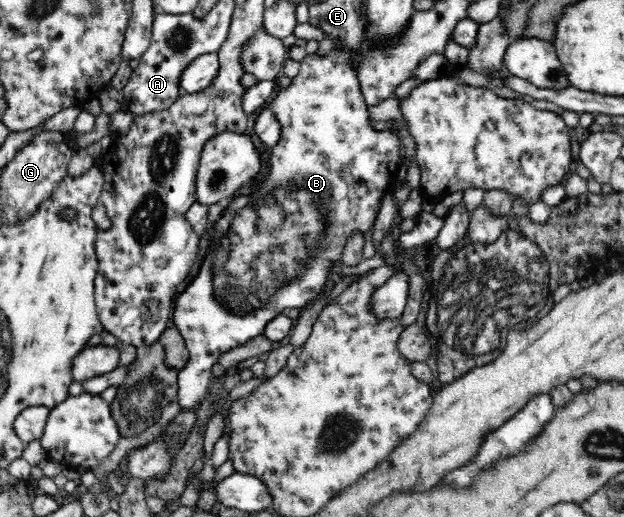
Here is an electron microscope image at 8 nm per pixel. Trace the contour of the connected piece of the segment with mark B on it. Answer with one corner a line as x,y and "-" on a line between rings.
331,51
327,56
318,58
316,54
308,54
300,62
299,72
292,78
291,85
279,90
268,102
270,111
274,112
281,125
280,141
274,145
271,157
271,172
263,183
261,192
255,196
236,196
231,199
225,214
216,222
214,233
215,243
210,254
201,262
195,278
186,286
184,291
176,294
173,303
170,324
173,325
184,338
189,351
188,361
177,370
178,391
177,397
182,408
193,408
207,395
207,384
211,374
211,369
218,356
237,345
246,343
253,337
258,337
264,333
266,324
280,313
288,311
296,312
304,308
312,300
315,300
328,286
328,269
341,257
342,249
348,236
356,230
366,233
377,216
377,205
380,203
382,191
389,189
388,193
393,193
392,186
397,182
396,172
400,169
400,144
398,138
388,130
376,130
374,123
369,116
367,103
362,96
360,83
356,78
356,72
351,68
352,53
349,51

